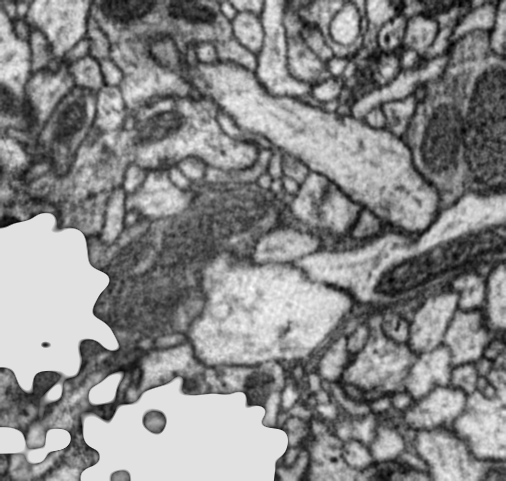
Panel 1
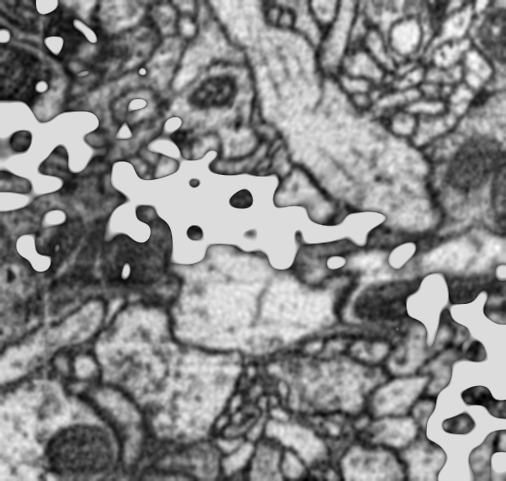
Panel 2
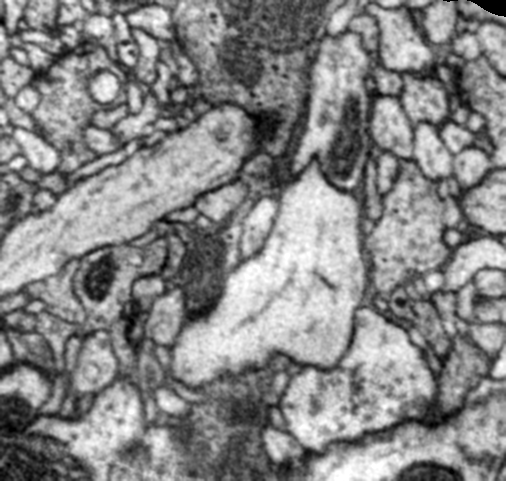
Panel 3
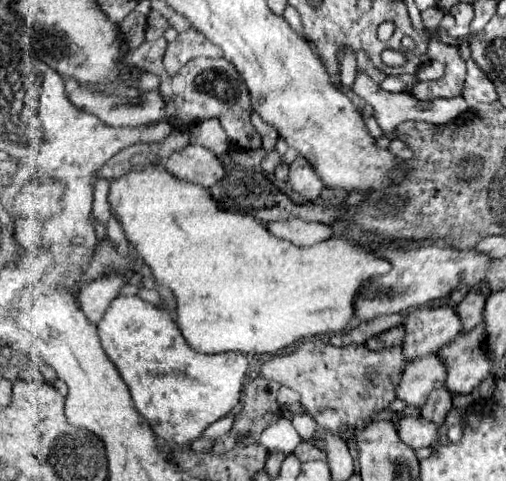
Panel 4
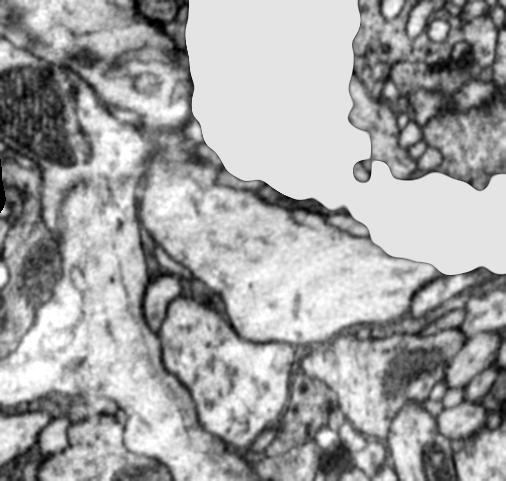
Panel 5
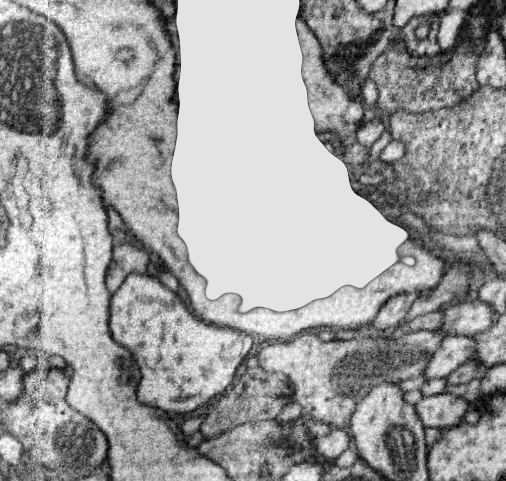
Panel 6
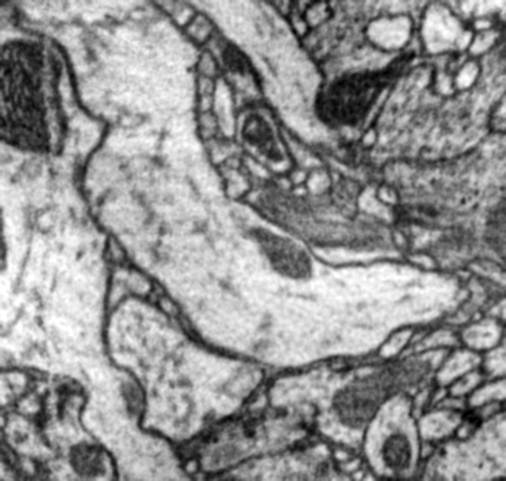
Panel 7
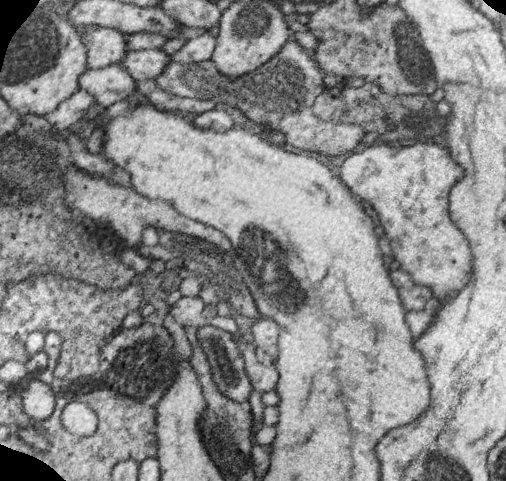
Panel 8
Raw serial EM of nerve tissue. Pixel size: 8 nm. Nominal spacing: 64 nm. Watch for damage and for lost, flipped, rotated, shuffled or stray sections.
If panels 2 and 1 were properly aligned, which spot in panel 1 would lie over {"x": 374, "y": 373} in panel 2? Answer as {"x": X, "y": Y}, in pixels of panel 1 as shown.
{"x": 409, "y": 347}

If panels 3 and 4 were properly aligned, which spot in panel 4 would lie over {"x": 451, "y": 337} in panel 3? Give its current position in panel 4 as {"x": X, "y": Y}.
{"x": 245, "y": 449}

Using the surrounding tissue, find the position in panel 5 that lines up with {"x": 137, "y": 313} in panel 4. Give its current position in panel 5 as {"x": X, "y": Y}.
{"x": 189, "y": 316}

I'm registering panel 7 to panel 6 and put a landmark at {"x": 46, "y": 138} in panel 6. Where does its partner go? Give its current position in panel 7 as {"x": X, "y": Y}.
{"x": 54, "y": 156}

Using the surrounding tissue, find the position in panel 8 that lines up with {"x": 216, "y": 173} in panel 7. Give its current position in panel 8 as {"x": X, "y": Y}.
{"x": 283, "y": 355}

